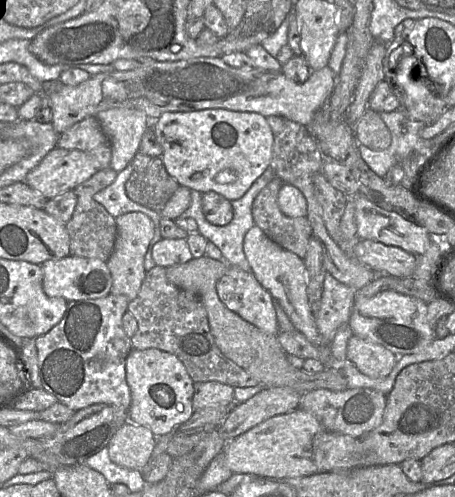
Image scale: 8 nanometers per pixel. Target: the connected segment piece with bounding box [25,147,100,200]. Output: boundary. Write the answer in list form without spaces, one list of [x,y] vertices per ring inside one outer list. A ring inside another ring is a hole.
[[[55,147],[27,174],[25,182],[49,200],[74,190],[99,170],[89,154]]]

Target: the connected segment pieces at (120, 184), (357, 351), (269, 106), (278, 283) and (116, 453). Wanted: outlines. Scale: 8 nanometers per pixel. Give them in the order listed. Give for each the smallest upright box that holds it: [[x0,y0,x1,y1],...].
[[93,163,162,271],[346,335,397,378],[45,57,337,134],[243,225,326,346],[108,421,155,472]]

